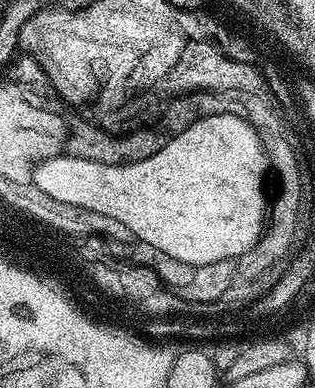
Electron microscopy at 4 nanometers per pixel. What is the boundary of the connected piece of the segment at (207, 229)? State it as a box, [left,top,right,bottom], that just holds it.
[32,114,267,267]

